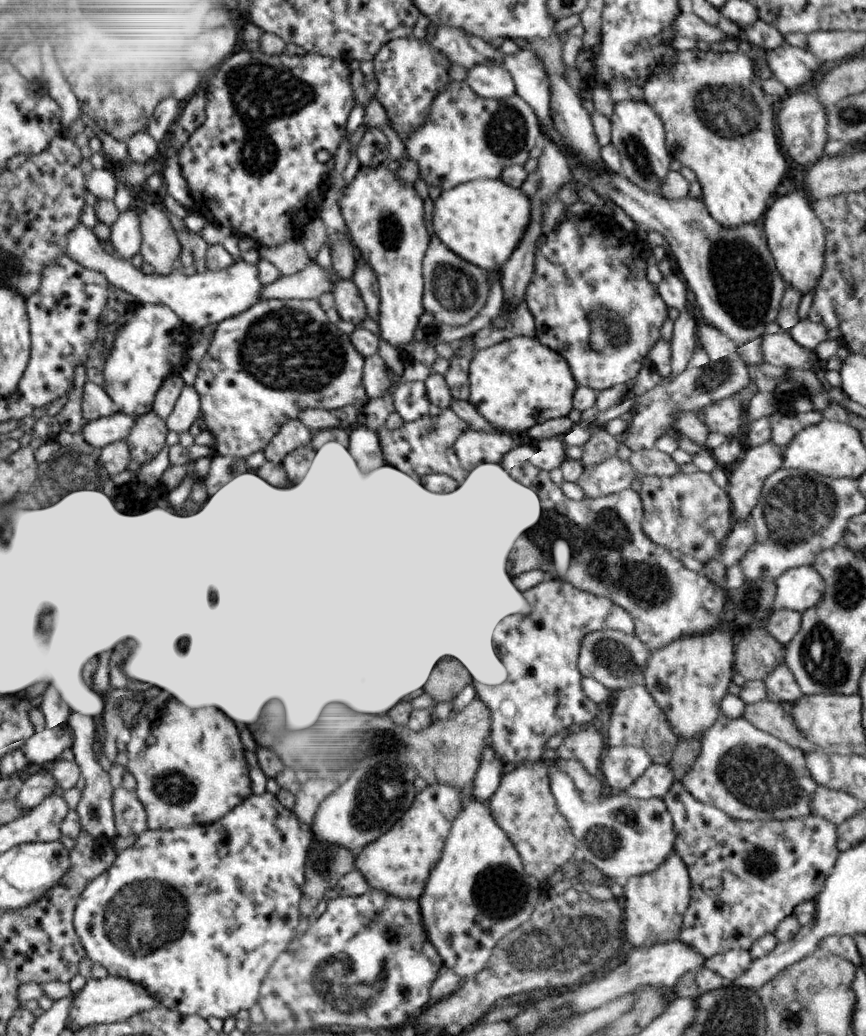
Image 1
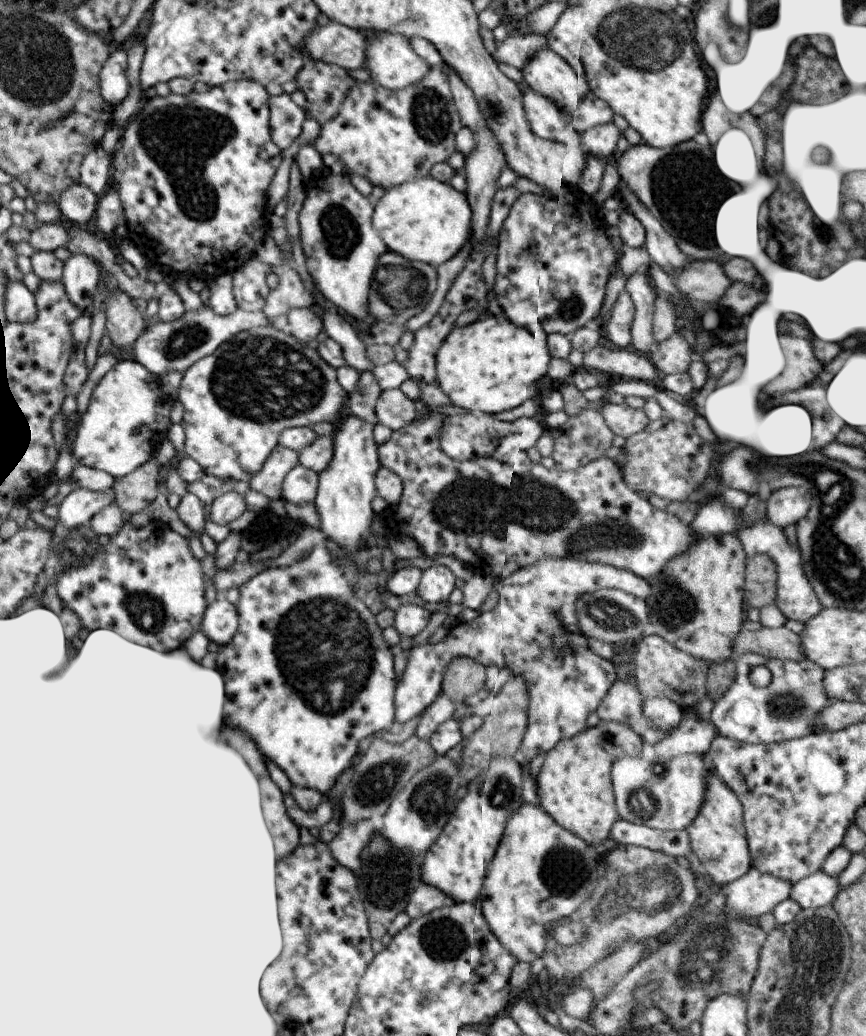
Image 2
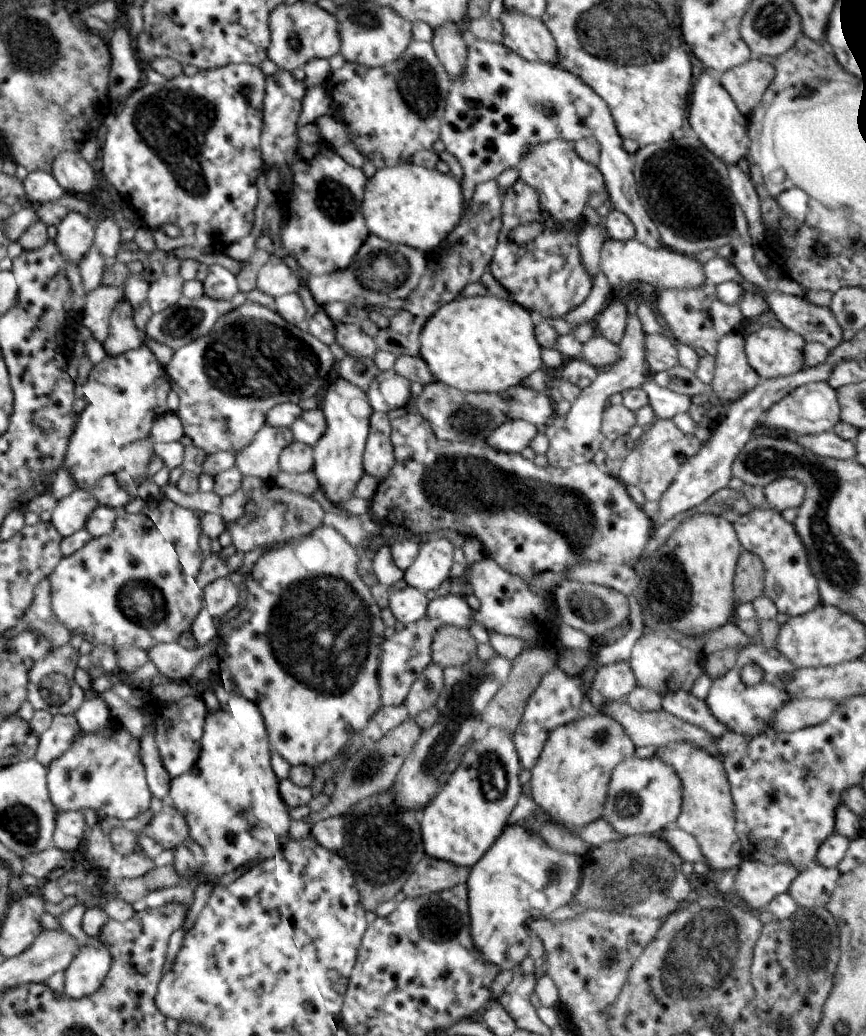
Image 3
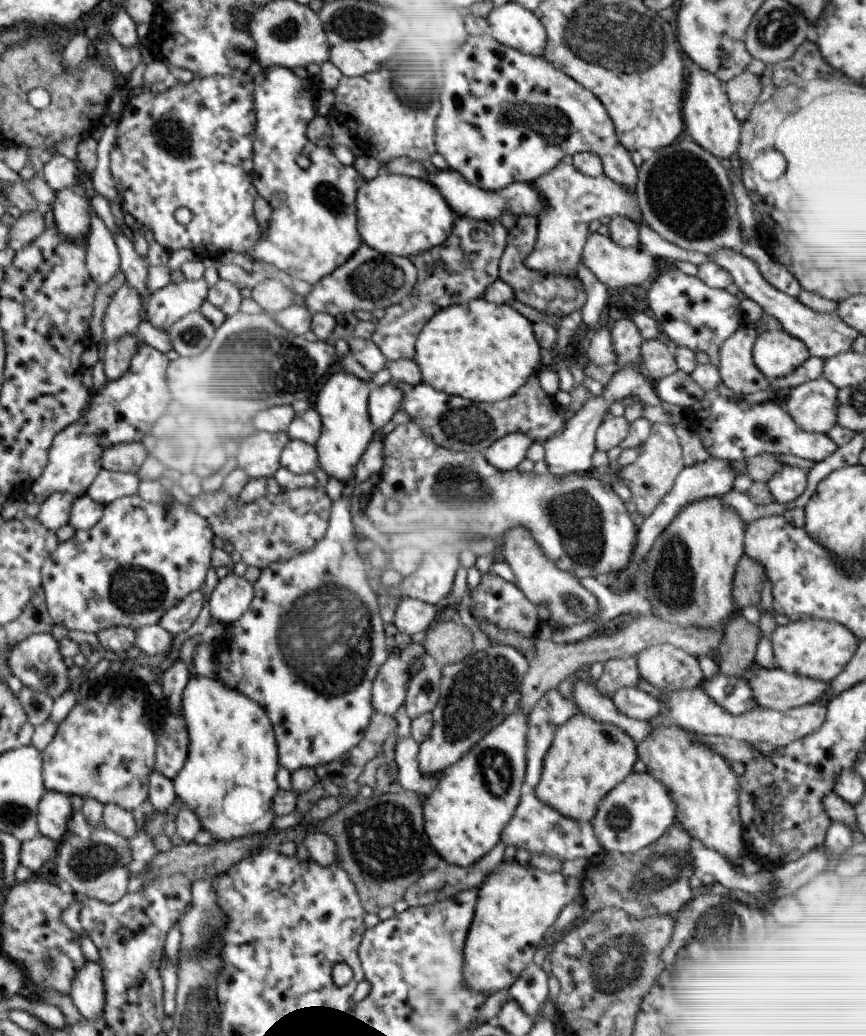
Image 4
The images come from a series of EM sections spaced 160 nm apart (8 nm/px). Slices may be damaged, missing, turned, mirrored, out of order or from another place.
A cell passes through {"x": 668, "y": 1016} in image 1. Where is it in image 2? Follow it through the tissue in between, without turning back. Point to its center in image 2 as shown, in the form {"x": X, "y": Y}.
{"x": 724, "y": 1026}

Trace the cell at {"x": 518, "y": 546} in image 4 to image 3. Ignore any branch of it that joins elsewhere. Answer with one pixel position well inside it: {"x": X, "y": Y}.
{"x": 593, "y": 609}

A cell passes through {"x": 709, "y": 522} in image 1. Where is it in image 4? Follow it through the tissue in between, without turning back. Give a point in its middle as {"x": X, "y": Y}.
{"x": 651, "y": 478}

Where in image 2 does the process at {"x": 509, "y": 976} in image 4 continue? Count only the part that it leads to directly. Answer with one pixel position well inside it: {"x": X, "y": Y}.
{"x": 542, "y": 874}

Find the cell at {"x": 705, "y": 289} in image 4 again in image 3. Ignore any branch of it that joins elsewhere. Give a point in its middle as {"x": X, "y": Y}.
{"x": 697, "y": 319}

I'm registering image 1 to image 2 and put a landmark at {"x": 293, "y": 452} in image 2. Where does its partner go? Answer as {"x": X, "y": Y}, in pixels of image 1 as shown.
{"x": 300, "y": 424}

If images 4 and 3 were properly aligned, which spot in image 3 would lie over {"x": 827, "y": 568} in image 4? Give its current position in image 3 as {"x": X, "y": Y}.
{"x": 823, "y": 559}

